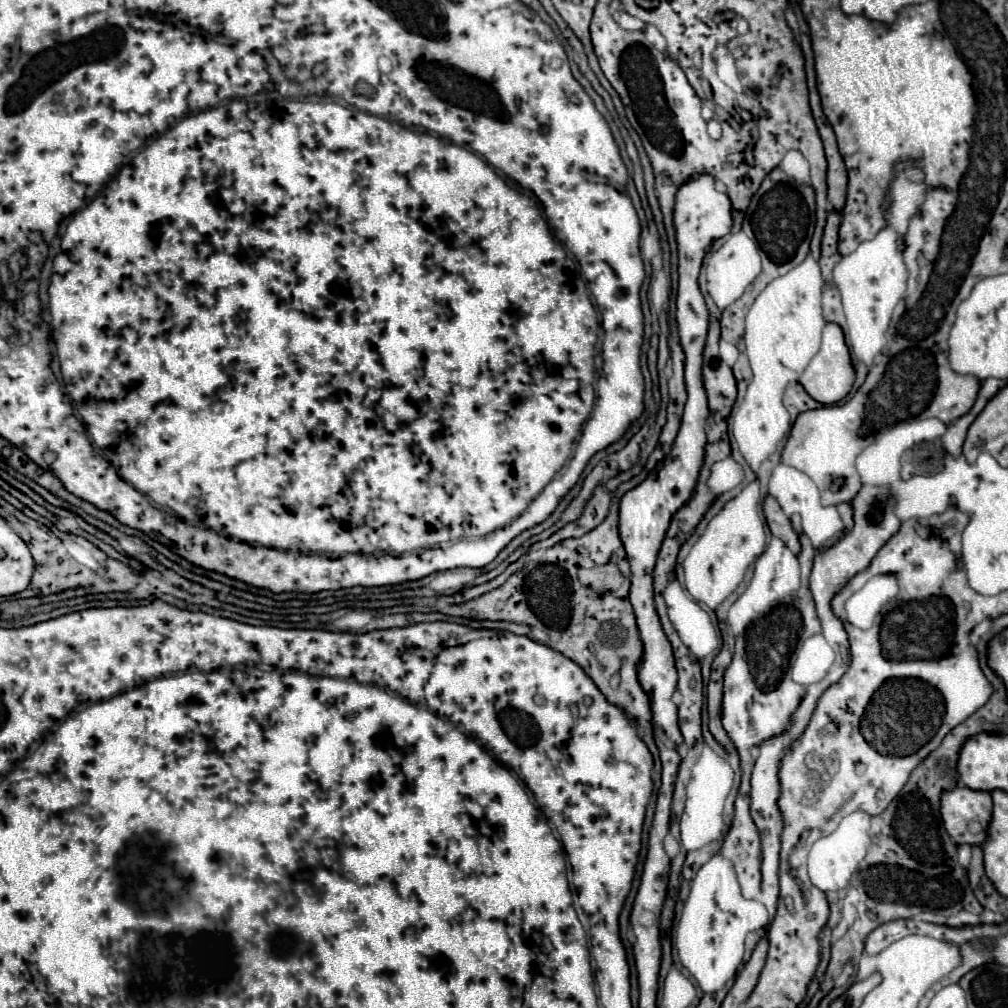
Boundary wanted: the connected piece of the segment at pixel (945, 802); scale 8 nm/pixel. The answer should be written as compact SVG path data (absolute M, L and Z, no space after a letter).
M957 786L941 794L941 818L957 844L981 844L991 812L993 800L989 792Z

